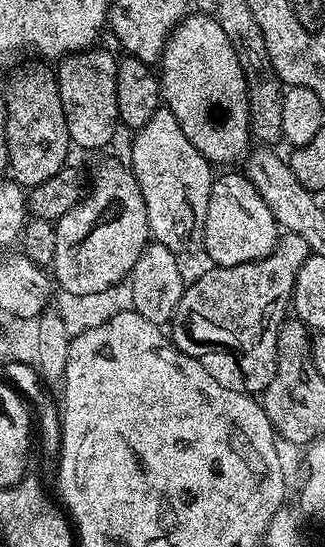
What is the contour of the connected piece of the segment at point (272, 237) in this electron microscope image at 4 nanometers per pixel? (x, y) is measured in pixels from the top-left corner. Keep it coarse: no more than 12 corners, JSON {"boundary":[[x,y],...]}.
{"boundary":[[244,173],[214,177],[203,254],[263,260],[277,221]]}

